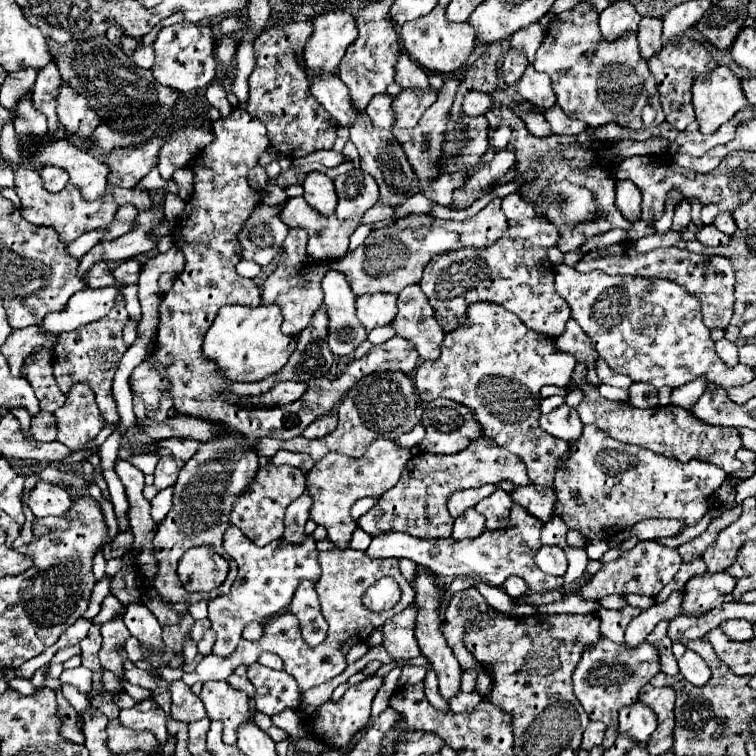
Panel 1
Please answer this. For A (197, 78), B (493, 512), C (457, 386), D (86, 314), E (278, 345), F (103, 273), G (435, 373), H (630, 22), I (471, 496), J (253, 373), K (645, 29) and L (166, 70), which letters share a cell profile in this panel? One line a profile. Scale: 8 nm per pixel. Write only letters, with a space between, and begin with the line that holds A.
A L
B
C G
D
E J
F
H
I
K

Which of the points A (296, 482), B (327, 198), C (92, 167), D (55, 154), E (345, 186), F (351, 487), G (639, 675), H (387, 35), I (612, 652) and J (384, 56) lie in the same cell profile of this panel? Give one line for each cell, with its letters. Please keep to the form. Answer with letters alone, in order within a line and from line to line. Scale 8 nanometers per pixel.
A
B
C D
E
F
G I
H J

